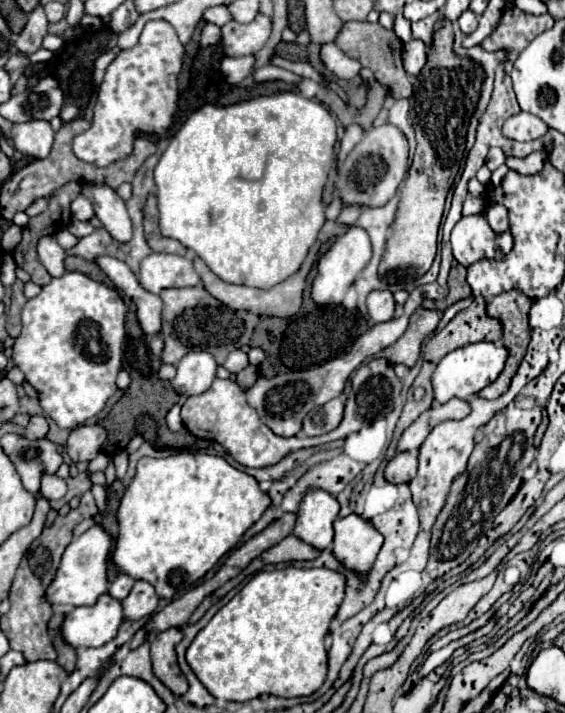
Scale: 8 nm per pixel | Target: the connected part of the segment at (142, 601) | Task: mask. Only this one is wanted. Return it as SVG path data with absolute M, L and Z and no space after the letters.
M138 580L132 588L132 592L122 600L122 610L124 610L124 618L128 620L142 620L146 616L150 616L156 606L158 606L158 596L154 592L154 588L144 582Z

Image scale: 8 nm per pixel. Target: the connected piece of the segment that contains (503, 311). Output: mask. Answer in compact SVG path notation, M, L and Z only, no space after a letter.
M510 290L510 292L504 292L504 294L498 294L494 296L488 304L486 304L486 312L490 318L496 318L500 324L502 324L502 344L506 346L508 350L508 360L506 360L506 366L502 370L502 374L492 382L488 384L486 388L482 388L478 392L480 398L498 398L500 394L504 394L504 390L508 390L510 386L510 380L512 376L516 374L524 354L526 354L526 348L528 348L528 342L530 342L530 326L528 326L528 310L532 306L532 300L526 296L526 294L520 294L520 290Z

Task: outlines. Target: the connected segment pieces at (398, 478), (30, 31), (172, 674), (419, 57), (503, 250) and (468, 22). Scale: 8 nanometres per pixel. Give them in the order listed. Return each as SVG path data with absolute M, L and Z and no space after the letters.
M398 452L386 466L384 476L392 484L410 482L416 476L416 452Z
M38 4L30 14L24 30L16 40L16 48L24 54L32 54L42 46L42 38L48 34L48 20L44 14L44 6Z
M168 628L164 632L158 632L152 638L152 666L154 674L158 676L160 682L164 682L176 696L182 696L188 690L188 680L182 674L174 646L182 640L182 630L180 628Z
M422 40L408 42L404 46L402 58L404 58L404 68L406 68L408 74L412 74L412 76L420 74L420 70L426 64L426 46L424 46L424 42Z
M482 214L460 218L450 234L450 242L454 258L462 266L484 258L504 258L512 248L512 236L508 232L496 234Z
M466 10L466 12L458 18L458 26L460 26L460 30L462 30L464 34L472 34L472 32L476 30L476 26L478 26L476 14L472 14L470 10Z

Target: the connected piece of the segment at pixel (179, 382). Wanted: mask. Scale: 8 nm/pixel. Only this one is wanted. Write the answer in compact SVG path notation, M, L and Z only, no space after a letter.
M188 352L176 368L178 372L172 380L174 390L184 396L198 396L210 388L218 364L210 352Z

